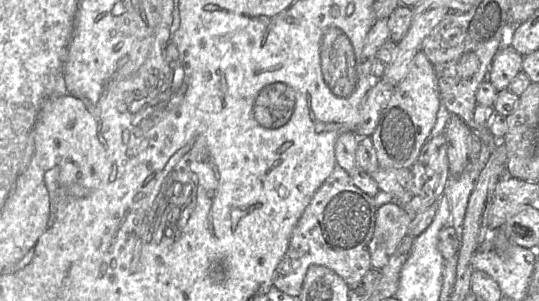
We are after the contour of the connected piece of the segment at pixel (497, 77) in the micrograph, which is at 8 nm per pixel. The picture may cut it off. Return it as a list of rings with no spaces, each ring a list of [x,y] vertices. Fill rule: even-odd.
[[[509,44],[497,52],[487,77],[497,91],[507,89],[511,80],[522,71],[523,57]]]

